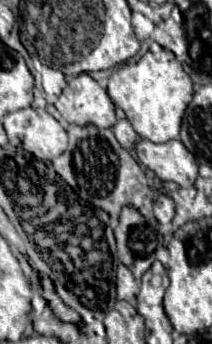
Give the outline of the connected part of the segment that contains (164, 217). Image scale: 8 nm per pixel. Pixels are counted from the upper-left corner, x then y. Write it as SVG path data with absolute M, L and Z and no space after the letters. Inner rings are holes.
M159 195L155 201L155 217L159 223L171 223L175 215L175 201L169 195Z

